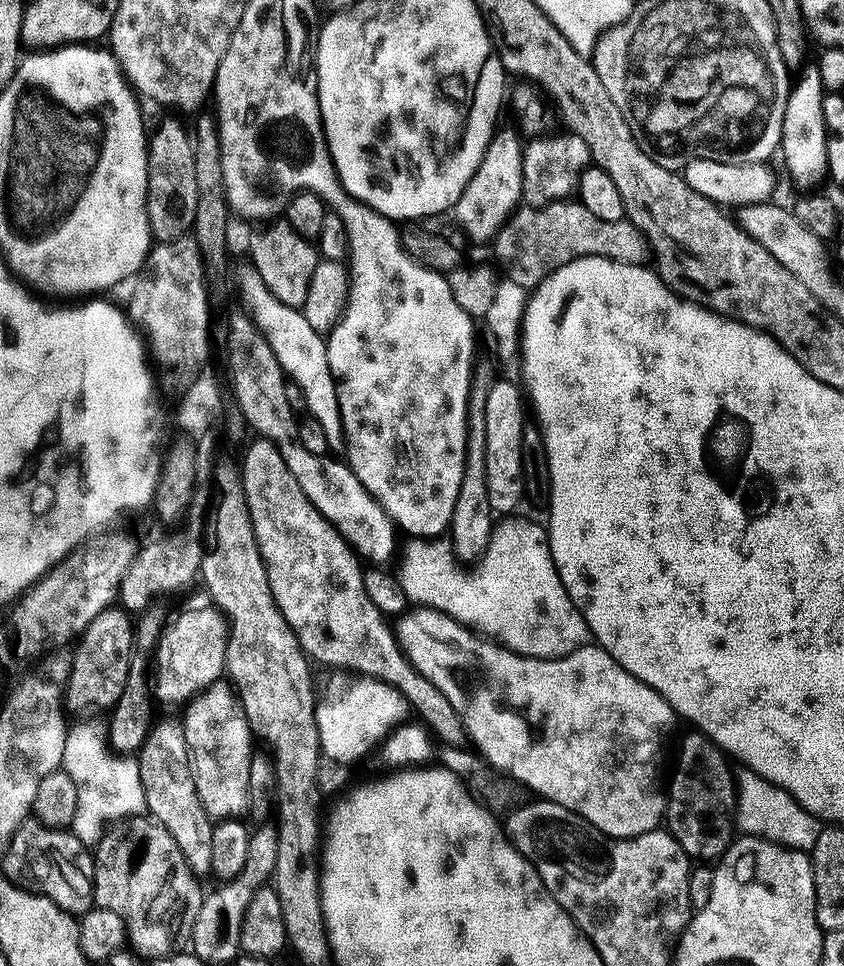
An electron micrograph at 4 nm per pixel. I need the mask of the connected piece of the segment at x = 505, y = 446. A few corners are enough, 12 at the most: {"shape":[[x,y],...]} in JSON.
{"shape":[[487,385],[485,482],[493,513],[525,499],[526,396]]}

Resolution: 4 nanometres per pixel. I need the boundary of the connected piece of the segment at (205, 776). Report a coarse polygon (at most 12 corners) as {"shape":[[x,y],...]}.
{"shape":[[216,680],[182,727],[202,810],[248,811],[254,737]]}

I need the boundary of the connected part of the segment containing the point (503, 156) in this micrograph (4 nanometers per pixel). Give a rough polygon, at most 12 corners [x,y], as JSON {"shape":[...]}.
{"shape":[[493,135],[454,209],[465,237],[491,241],[522,200],[524,144]]}

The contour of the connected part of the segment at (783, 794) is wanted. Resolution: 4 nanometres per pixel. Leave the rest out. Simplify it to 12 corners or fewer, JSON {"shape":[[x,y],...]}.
{"shape":[[756,772],[738,776],[741,833],[810,850],[817,817]]}

